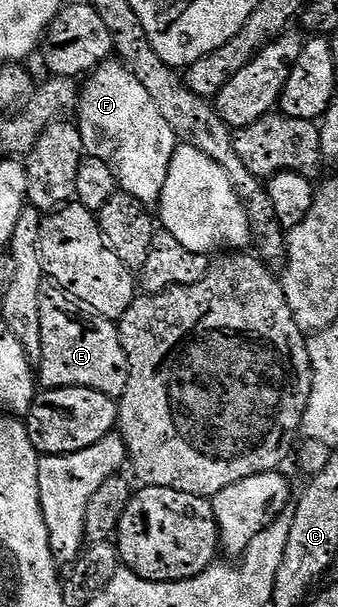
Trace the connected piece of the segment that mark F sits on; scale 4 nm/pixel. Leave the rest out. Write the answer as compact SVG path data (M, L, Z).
M114 63L95 68L81 89L82 146L89 155L110 167L125 195L150 206L163 199L162 191L165 193L171 183L170 167L180 141L174 125L160 114L156 102L152 102L152 94L148 94L137 74L125 63Z

